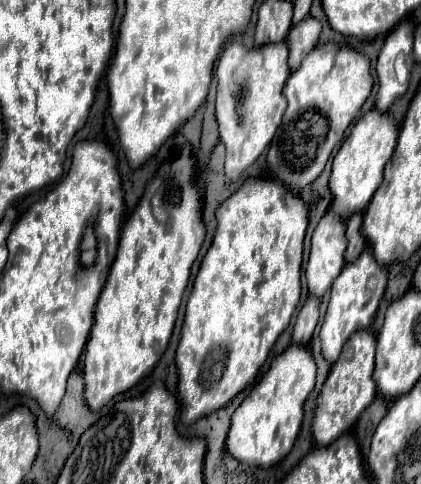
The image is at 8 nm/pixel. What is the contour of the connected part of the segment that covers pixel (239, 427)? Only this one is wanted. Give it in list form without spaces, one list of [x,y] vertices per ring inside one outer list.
[[[292,344],[282,354],[274,356],[270,368],[262,374],[260,382],[232,414],[232,426],[226,438],[228,454],[262,468],[278,464],[296,442],[304,420],[304,402],[314,390],[314,382],[316,364],[308,346]]]

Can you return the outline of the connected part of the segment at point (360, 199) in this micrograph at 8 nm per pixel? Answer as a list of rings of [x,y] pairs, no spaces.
[[[372,108],[366,112],[350,130],[348,138],[340,146],[334,162],[332,162],[332,176],[330,176],[330,192],[334,196],[332,208],[342,214],[350,216],[354,212],[362,212],[370,198],[374,196],[374,190],[382,182],[382,170],[388,164],[388,160],[394,154],[398,140],[398,124],[390,114],[380,114],[380,110]]]

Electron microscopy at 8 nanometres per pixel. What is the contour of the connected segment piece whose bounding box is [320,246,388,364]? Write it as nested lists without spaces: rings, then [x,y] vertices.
[[[366,246],[362,250],[358,260],[348,262],[344,266],[340,276],[332,284],[330,304],[328,304],[324,324],[322,324],[322,330],[320,330],[322,356],[326,358],[328,364],[336,362],[336,358],[342,352],[344,342],[350,338],[352,332],[370,328],[370,324],[372,324],[372,320],[376,316],[378,304],[380,304],[380,300],[382,300],[382,296],[386,292],[386,286],[388,286],[388,270],[374,260],[374,254],[372,254],[370,246]]]

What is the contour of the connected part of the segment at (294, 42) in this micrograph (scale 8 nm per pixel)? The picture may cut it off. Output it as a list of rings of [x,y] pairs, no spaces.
[[[304,18],[304,22],[294,24],[290,28],[288,34],[288,42],[290,42],[290,70],[296,70],[300,66],[300,62],[304,60],[304,56],[318,44],[318,36],[320,36],[320,20],[318,18]]]

